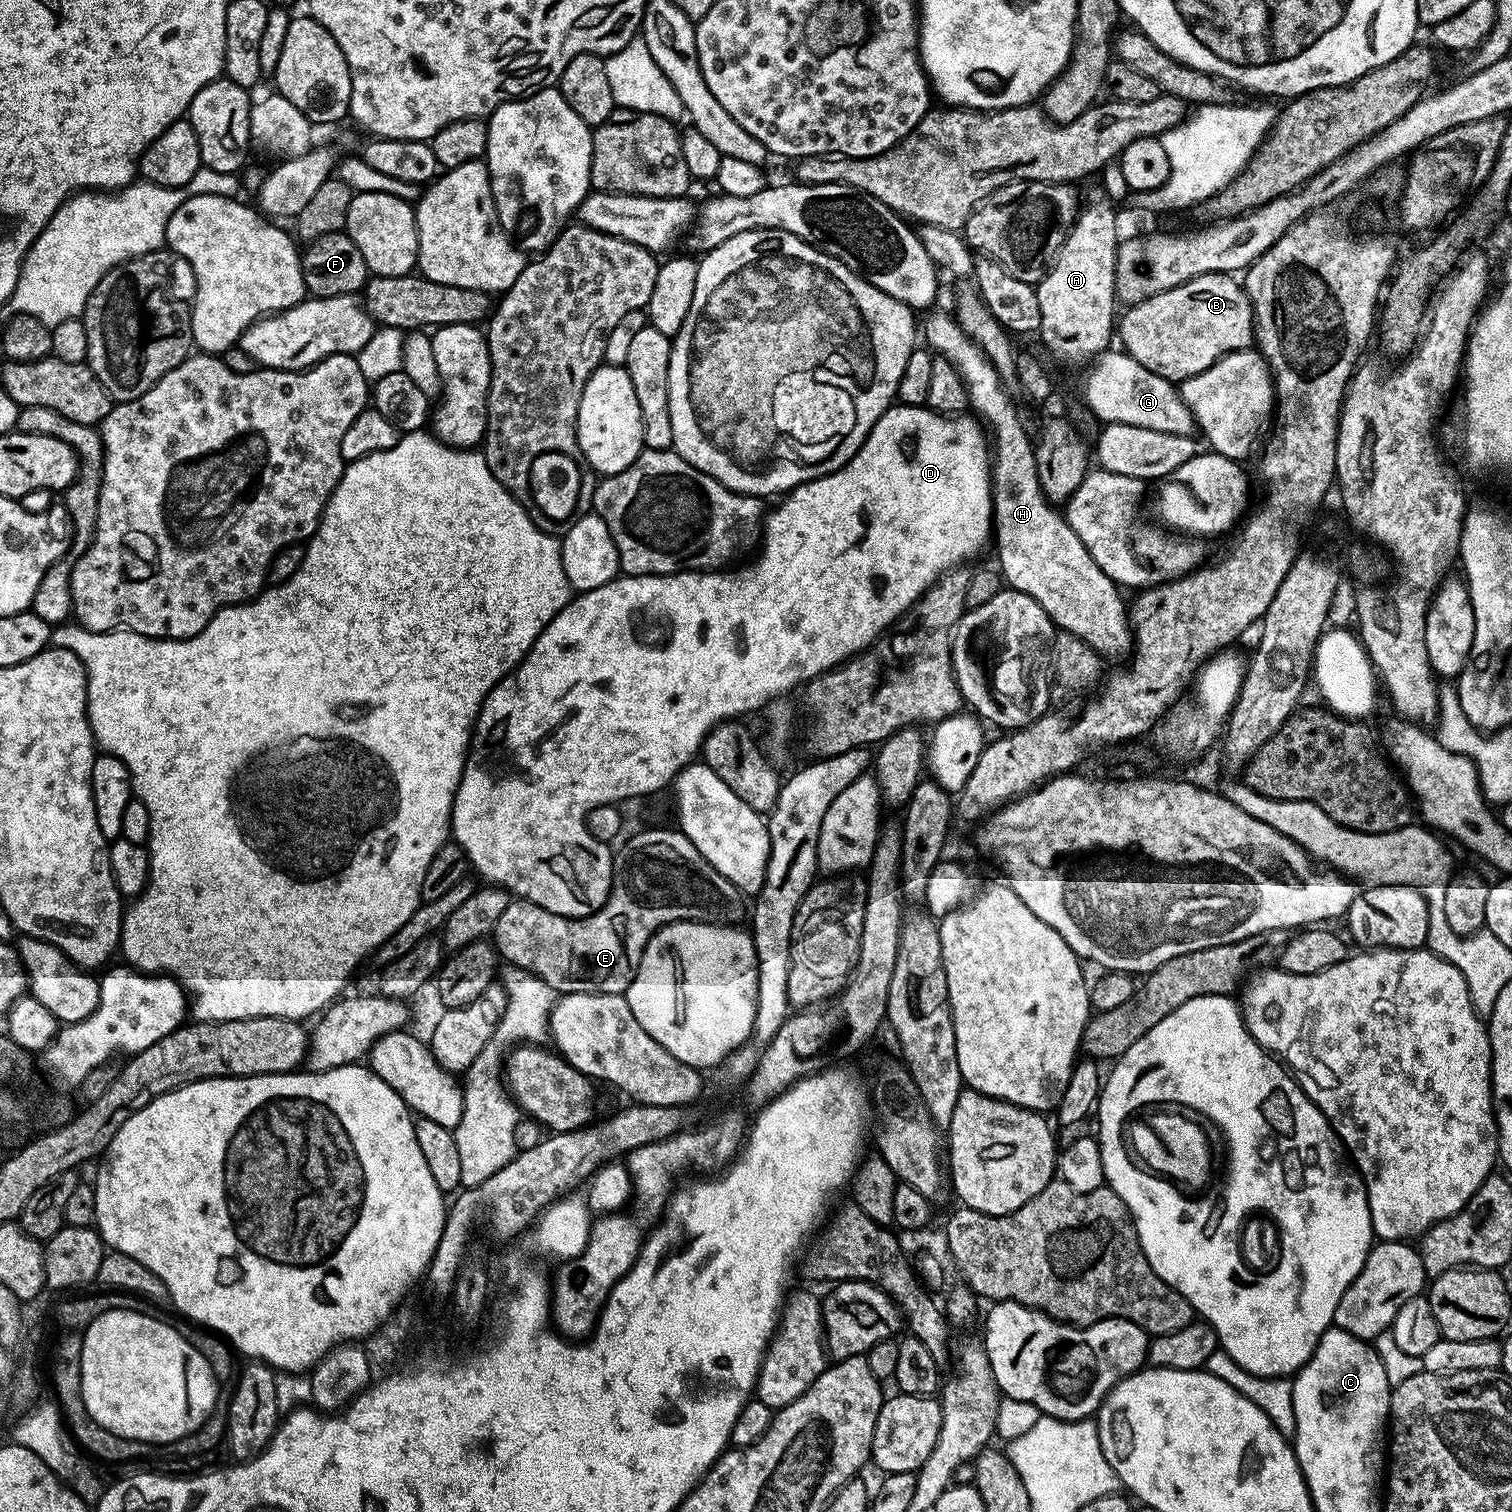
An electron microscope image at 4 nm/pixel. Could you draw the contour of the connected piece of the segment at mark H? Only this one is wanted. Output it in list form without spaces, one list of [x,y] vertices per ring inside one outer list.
[[[933,311],[928,321],[923,321],[922,324],[922,336],[924,336],[928,341],[926,341],[927,347],[931,349],[933,353],[945,356],[946,359],[956,367],[958,374],[964,379],[964,385],[968,391],[968,403],[970,405],[971,411],[975,413],[977,417],[986,425],[987,431],[990,433],[990,463],[992,465],[992,523],[994,525],[994,548],[996,544],[996,556],[1000,559],[1000,564],[998,563],[998,571],[1002,577],[1003,583],[1014,589],[1016,592],[1024,592],[1030,598],[1034,598],[1034,602],[1038,602],[1038,606],[1042,606],[1042,610],[1046,610],[1048,619],[1052,621],[1053,625],[1057,629],[1074,634],[1078,638],[1082,638],[1086,643],[1090,645],[1095,652],[1099,652],[1101,657],[1108,658],[1108,656],[1120,656],[1124,651],[1127,653],[1129,649],[1133,647],[1134,636],[1130,631],[1130,616],[1126,611],[1126,600],[1124,600],[1120,595],[1122,595],[1121,589],[1116,583],[1098,566],[1098,562],[1094,562],[1094,558],[1090,558],[1090,550],[1086,550],[1086,546],[1082,546],[1082,538],[1078,538],[1078,534],[1074,534],[1074,530],[1068,525],[1067,520],[1064,519],[1063,515],[1053,505],[1049,504],[1048,499],[1042,494],[1042,488],[1038,482],[1038,470],[1036,469],[1036,449],[1034,447],[1033,437],[1030,435],[1028,437],[1028,432],[1024,429],[1024,424],[1020,421],[1020,416],[1016,413],[1016,408],[1012,405],[1012,400],[1008,397],[1008,392],[1006,389],[1005,381],[1000,379],[998,373],[996,373],[996,368],[988,361],[988,357],[984,355],[984,351],[971,340],[968,335],[960,329],[960,324],[957,322],[955,315],[949,314],[948,316],[944,312]]]

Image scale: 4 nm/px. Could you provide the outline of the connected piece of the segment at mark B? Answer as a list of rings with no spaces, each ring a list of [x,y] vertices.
[[[1211,272],[1129,305],[1119,317],[1116,332],[1129,356],[1159,377],[1179,384],[1226,353],[1251,347],[1255,324],[1243,285],[1229,273]]]

